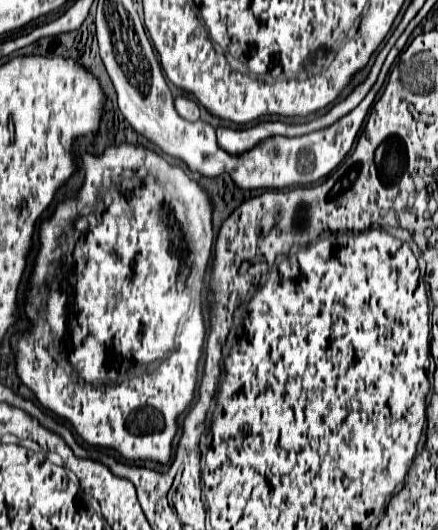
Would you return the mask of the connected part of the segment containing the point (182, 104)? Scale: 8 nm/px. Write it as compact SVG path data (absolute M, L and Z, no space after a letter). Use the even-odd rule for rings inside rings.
M178 95L174 99L174 107L178 111L178 115L186 121L198 121L200 119L200 105L192 99L188 99L186 95Z

